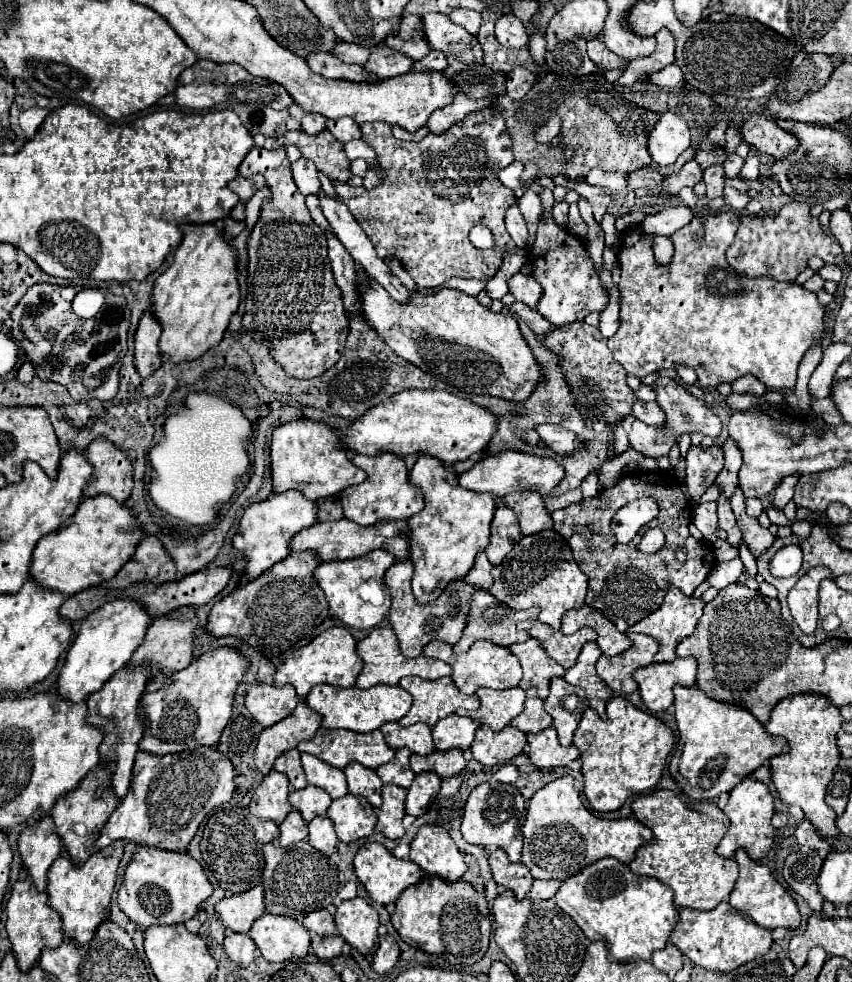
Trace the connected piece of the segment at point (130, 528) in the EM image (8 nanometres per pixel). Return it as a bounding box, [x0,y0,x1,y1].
[30,495,144,597]

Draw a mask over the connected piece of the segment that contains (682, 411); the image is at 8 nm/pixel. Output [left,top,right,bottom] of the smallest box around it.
[652,377,722,441]

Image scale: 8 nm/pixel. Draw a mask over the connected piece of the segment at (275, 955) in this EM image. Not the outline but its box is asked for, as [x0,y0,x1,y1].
[250,913,310,963]

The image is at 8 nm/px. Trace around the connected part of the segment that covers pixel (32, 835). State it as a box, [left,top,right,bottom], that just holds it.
[18,817,62,891]

